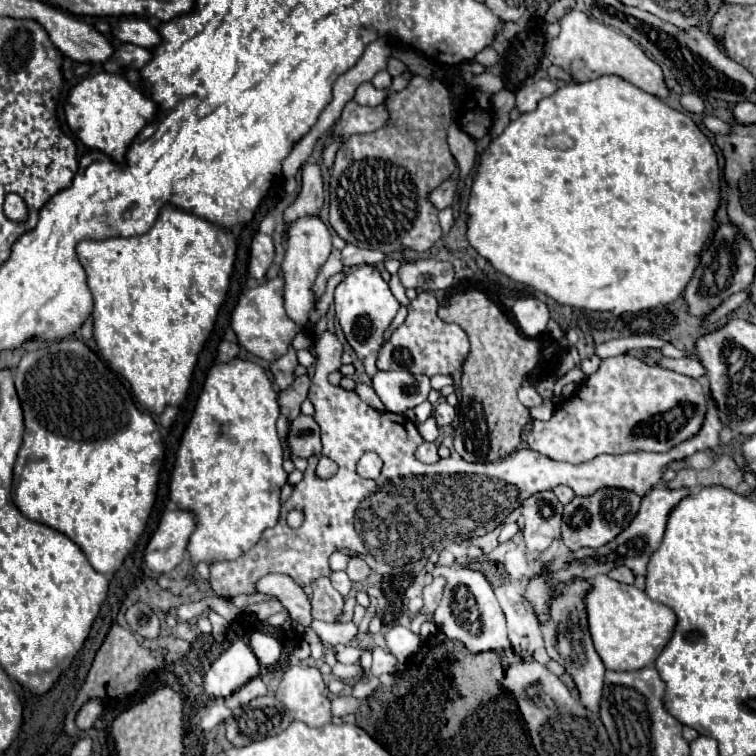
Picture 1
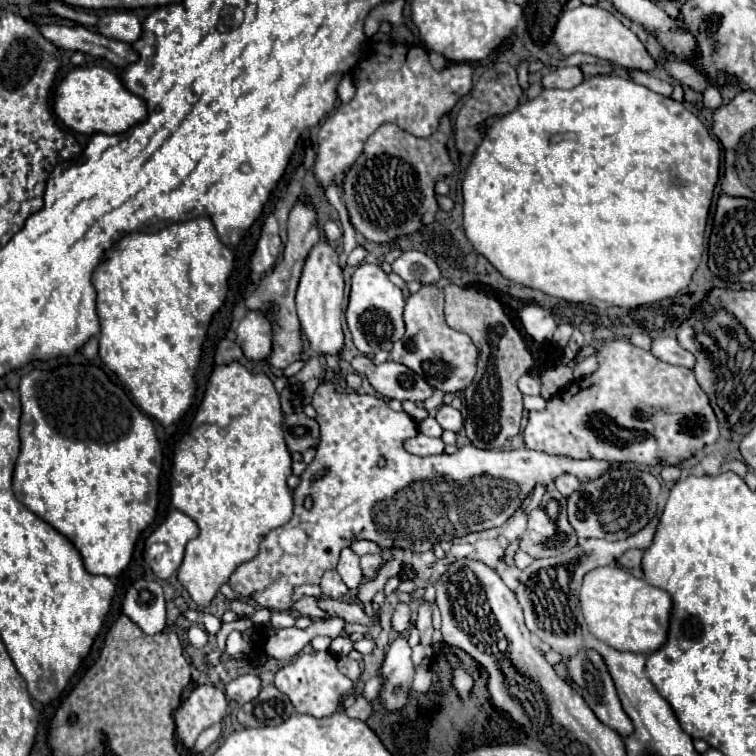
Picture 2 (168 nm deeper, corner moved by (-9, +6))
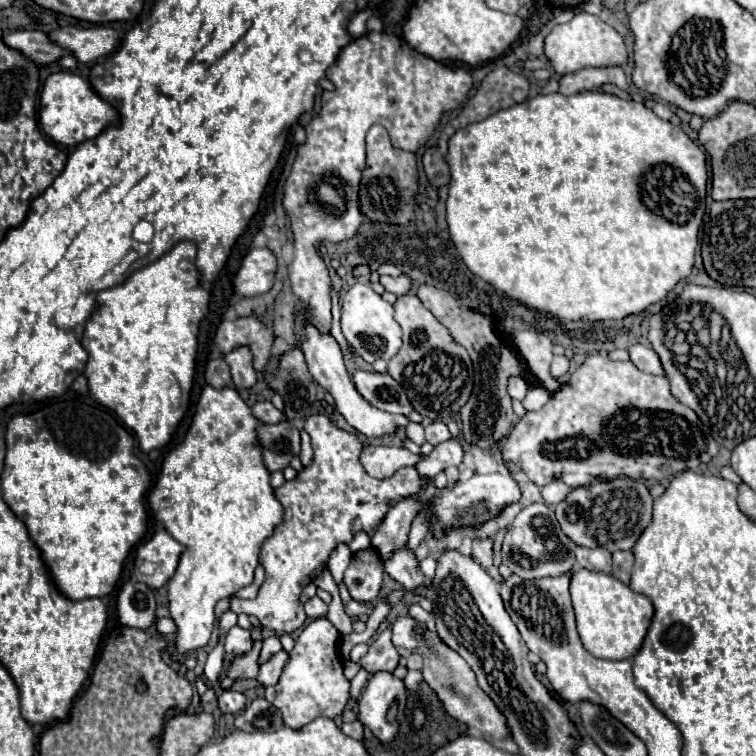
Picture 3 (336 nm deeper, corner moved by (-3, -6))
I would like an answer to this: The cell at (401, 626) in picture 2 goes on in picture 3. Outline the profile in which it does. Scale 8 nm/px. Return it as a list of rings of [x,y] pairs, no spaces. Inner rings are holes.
[[[408,614],[398,616],[392,622],[392,644],[396,646],[400,656],[408,656],[412,652],[418,652],[424,658],[422,676],[428,682],[428,686],[438,694],[440,702],[444,704],[444,710],[452,718],[456,718],[456,720],[480,730],[482,734],[494,736],[498,740],[508,738],[508,728],[506,728],[504,716],[498,712],[494,702],[478,688],[476,676],[470,670],[470,666],[464,662],[464,658],[460,654],[456,654],[454,650],[446,648],[446,644],[442,644],[442,640],[438,640],[438,636],[434,632],[430,632],[424,624],[416,622]]]

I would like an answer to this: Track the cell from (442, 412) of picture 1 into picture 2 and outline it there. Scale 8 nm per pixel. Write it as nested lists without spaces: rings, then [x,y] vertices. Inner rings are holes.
[[[440,406],[440,408],[436,410],[436,416],[434,416],[434,418],[436,418],[438,424],[442,426],[442,430],[458,432],[458,430],[464,428],[464,424],[462,424],[462,414],[460,414],[456,408],[452,408],[452,406]]]

